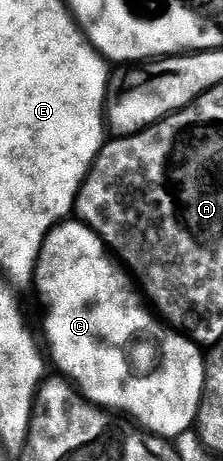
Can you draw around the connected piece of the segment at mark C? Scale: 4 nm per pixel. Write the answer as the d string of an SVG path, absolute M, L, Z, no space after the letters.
M64 220L58 226L54 226L41 248L39 259L35 262L35 281L33 283L34 289L39 289L39 294L43 297L43 306L47 309L48 347L46 346L46 349L49 351L50 361L52 358L56 368L59 369L56 371L72 383L75 389L94 406L101 406L108 412L126 416L134 425L157 438L175 440L186 430L194 427L203 394L185 396L185 402L175 400L175 404L163 404L163 402L157 402L155 394L151 394L151 392L149 394L129 392L131 386L123 374L123 372L127 372L125 364L119 358L113 360L113 356L115 356L113 350L109 352L109 346L101 344L101 320L105 320L105 316L107 316L105 306L121 306L121 298L123 298L125 290L119 290L119 288L127 288L132 281L132 275L112 257L98 234L94 234L84 222Z

